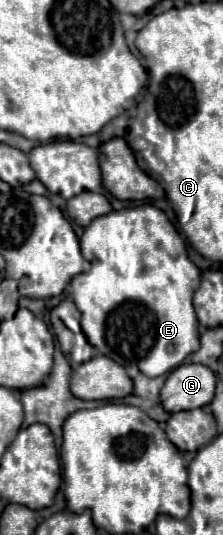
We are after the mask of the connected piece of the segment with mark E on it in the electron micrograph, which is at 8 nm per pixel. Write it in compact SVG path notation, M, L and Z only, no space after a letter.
M141 204L95 218L81 236L81 252L91 268L71 280L66 294L81 312L81 328L89 344L103 356L123 366L135 362L147 376L163 376L177 368L189 354L199 350L199 322L193 310L193 294L201 282L201 272L191 262L183 238L163 210L151 204Z

